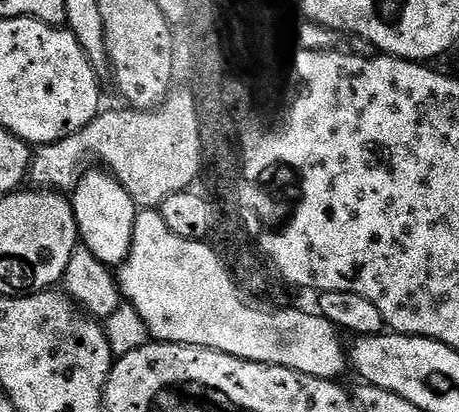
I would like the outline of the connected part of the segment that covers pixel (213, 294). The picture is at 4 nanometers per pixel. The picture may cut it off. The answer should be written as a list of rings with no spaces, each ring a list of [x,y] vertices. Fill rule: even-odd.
[[[141,208],[137,211],[135,230],[131,236],[131,248],[119,267],[119,285],[122,299],[143,316],[150,335],[158,342],[179,342],[182,346],[202,346],[279,368],[291,368],[300,374],[316,378],[340,379],[347,370],[347,346],[341,343],[342,335],[337,327],[320,313],[304,314],[301,310],[260,310],[241,302],[242,291],[229,275],[229,269],[209,247],[208,241],[192,242],[175,236],[167,224],[163,224],[160,209]]]

